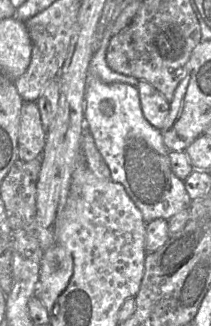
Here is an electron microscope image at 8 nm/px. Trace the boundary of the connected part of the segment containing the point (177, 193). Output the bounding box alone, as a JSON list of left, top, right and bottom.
[85,76,191,223]

